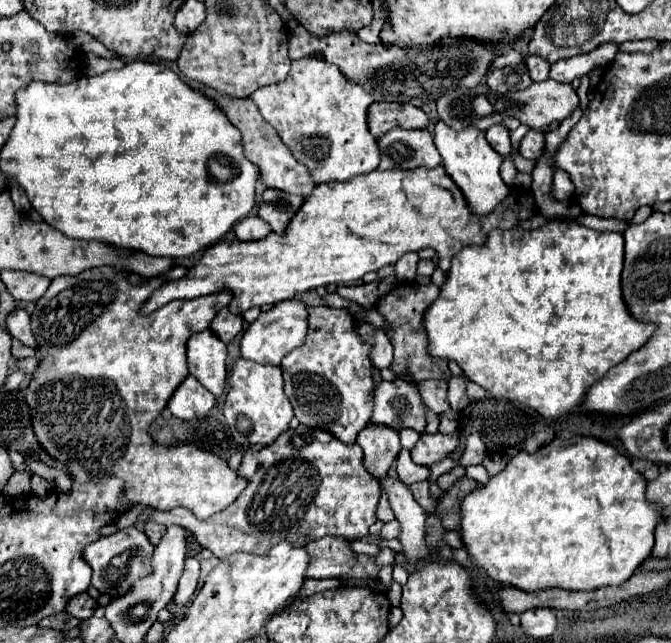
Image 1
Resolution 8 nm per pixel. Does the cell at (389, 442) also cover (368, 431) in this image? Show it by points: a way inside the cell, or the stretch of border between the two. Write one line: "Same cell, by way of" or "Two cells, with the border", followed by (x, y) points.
Same cell, by way of (392, 439)

